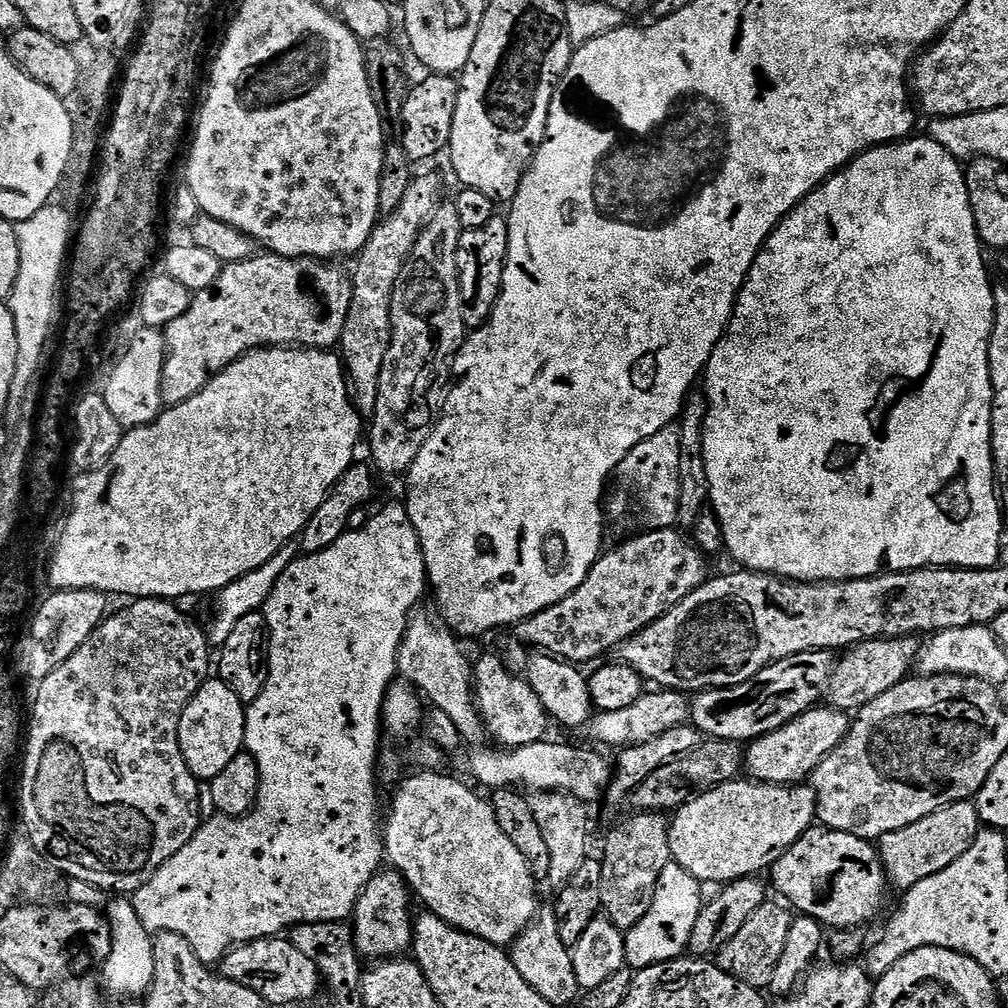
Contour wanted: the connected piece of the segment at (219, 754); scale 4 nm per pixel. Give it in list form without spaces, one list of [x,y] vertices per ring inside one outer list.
[[[209,678],[204,685],[190,698],[178,726],[178,738],[182,754],[190,770],[201,782],[211,782],[239,752],[245,751],[244,735],[246,734],[246,706],[230,690],[225,680]]]

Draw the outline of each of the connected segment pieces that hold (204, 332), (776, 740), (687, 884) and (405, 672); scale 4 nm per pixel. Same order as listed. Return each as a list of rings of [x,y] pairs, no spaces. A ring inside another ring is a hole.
[[[257,254],[242,262],[223,265],[214,286],[195,293],[190,310],[163,329],[167,348],[161,372],[163,403],[171,406],[194,398],[194,394],[201,392],[223,368],[241,360],[247,352],[281,346],[335,349],[342,338],[342,326],[346,326],[346,314],[350,314],[352,301],[352,277],[338,265],[327,260],[291,260],[271,254]]]
[[[831,706],[809,708],[798,718],[786,722],[786,726],[759,736],[747,745],[744,754],[747,775],[762,784],[803,785],[811,777],[818,762],[822,762],[822,758],[838,747],[842,738],[846,738],[849,723],[847,711]]]
[[[675,862],[662,870],[662,878],[658,878],[658,890],[654,894],[654,902],[650,902],[650,910],[646,910],[646,918],[627,929],[624,938],[627,967],[633,970],[649,968],[658,962],[679,960],[688,952],[690,934],[694,934],[694,922],[698,922],[702,907],[700,885],[701,881],[695,880]]]
[[[413,615],[408,621],[408,629],[402,638],[396,663],[399,675],[423,694],[432,708],[444,711],[452,719],[465,745],[483,745],[486,729],[480,711],[476,708],[473,661],[468,661],[467,654],[460,649],[461,641],[443,623],[420,615]]]

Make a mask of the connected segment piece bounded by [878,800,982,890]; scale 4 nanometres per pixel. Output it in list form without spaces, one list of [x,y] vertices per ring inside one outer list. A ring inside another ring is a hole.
[[[972,800],[947,804],[934,810],[934,814],[926,814],[926,818],[918,818],[918,822],[910,822],[910,826],[902,826],[902,830],[890,830],[890,834],[881,836],[878,841],[880,861],[889,885],[907,890],[918,886],[922,878],[946,870],[950,862],[958,862],[958,858],[970,850],[981,831],[980,815]]]

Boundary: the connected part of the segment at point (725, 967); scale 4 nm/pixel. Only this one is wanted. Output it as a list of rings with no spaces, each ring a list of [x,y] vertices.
[[[766,902],[758,906],[758,910],[750,914],[746,926],[742,926],[742,930],[738,930],[738,934],[734,934],[734,938],[730,938],[730,942],[726,942],[726,946],[715,953],[716,967],[750,986],[767,989],[774,979],[774,966],[778,966],[778,958],[782,958],[782,950],[786,950],[786,938],[790,935],[790,926],[794,919],[793,909],[780,904]]]

